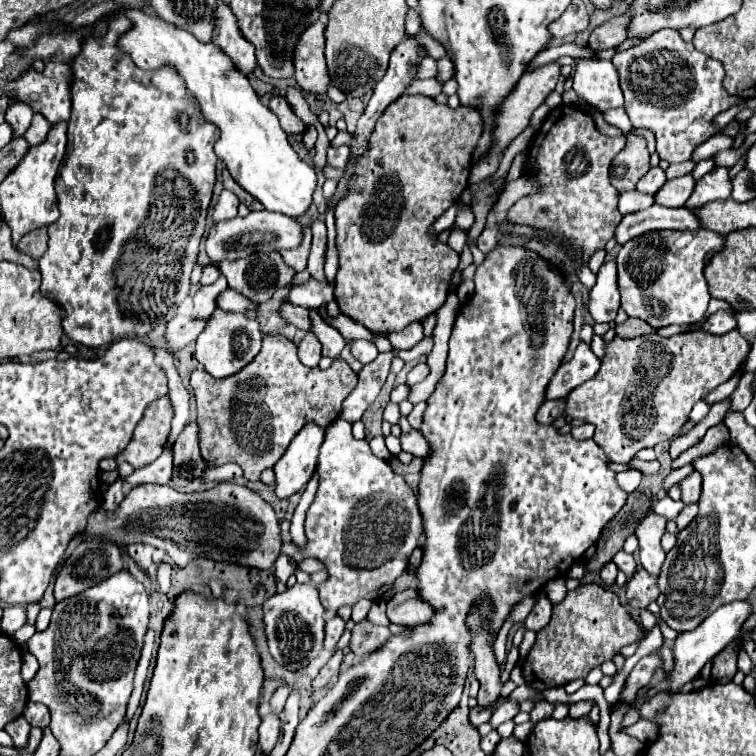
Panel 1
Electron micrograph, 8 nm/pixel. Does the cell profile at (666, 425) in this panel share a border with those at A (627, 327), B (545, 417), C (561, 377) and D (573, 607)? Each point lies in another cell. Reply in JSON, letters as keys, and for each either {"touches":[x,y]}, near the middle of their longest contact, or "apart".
{"A":{"touches":[634,336]},"B":{"touches":[565,406]},"C":{"touches":[584,381]},"D":"apart"}

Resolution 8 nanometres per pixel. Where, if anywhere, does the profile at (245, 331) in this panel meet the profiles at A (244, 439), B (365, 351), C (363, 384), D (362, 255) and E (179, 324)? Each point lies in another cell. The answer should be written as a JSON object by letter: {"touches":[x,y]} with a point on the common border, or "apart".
{"A":{"touches":[235,371]},"B":"apart","C":"apart","D":"apart","E":{"touches":[201,331]}}

